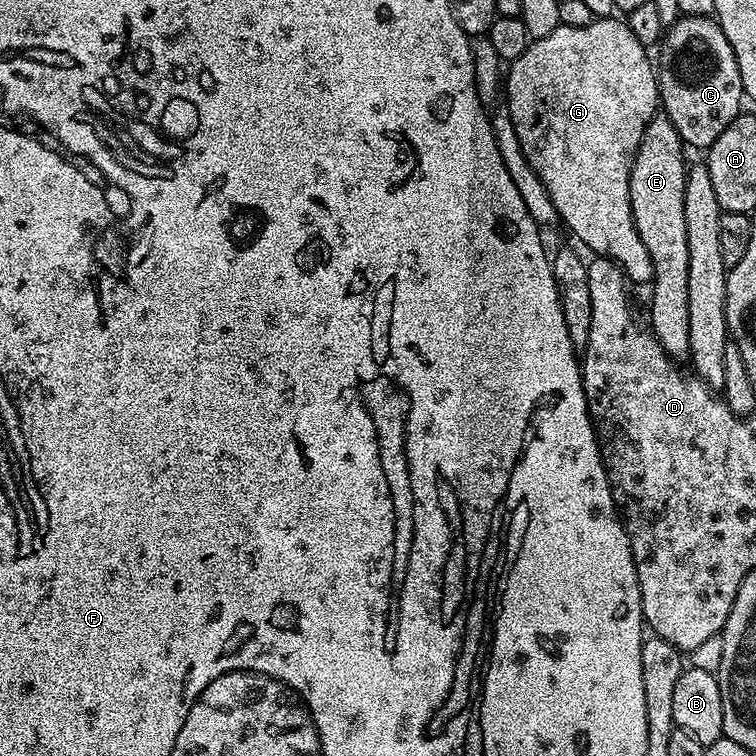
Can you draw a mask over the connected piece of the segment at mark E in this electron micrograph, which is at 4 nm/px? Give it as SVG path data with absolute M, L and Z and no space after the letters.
M663 114L653 116L646 126L640 149L632 160L632 169L628 175L628 197L632 207L632 217L636 223L638 234L642 238L642 246L650 254L654 262L654 274L650 291L652 291L652 320L650 327L657 342L665 352L673 358L687 357L690 346L690 294L688 293L688 235L686 234L686 210L684 209L684 187L688 177L689 165L684 164L684 139L674 130L674 122Z

